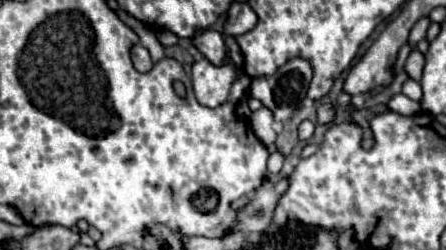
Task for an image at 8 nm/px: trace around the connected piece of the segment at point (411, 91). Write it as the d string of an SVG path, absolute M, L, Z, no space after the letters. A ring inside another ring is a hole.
M407 79L405 81L405 85L403 85L403 93L407 95L407 97L411 97L411 99L415 99L415 101L421 101L421 85L417 83L417 81L413 81L413 79Z

